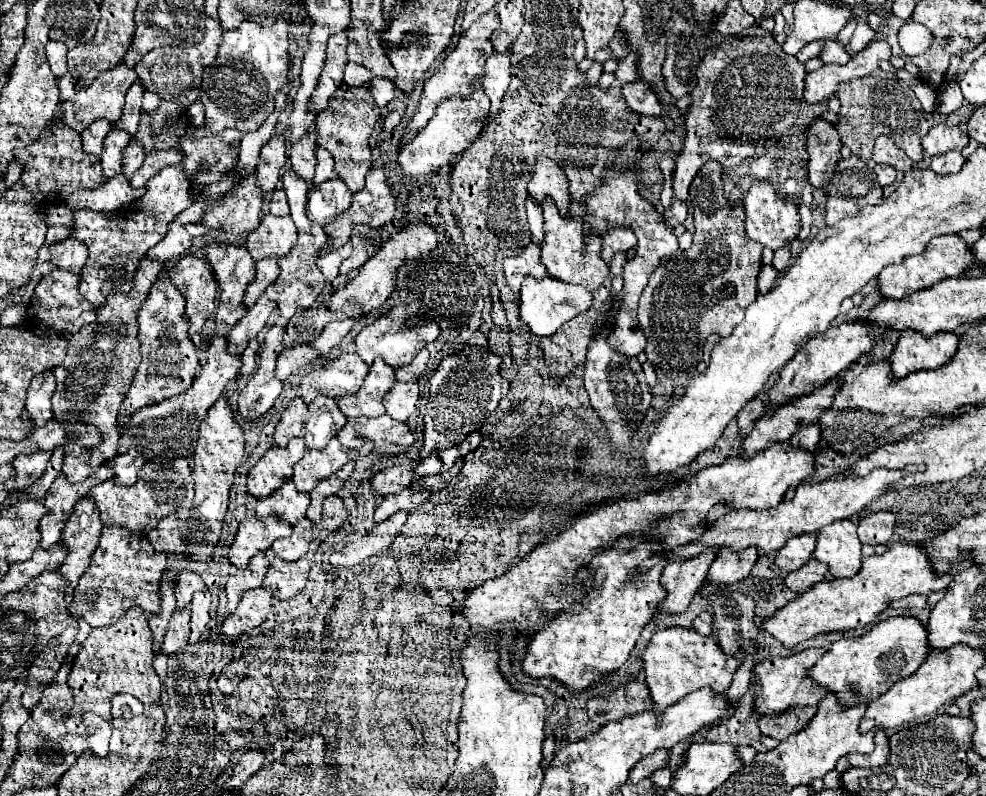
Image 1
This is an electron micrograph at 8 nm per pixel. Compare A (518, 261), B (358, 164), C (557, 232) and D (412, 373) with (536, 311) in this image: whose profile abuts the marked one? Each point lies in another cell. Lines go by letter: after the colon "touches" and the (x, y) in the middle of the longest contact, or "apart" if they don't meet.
A: touches (531, 277)
B: apart
C: touches (570, 283)
D: apart

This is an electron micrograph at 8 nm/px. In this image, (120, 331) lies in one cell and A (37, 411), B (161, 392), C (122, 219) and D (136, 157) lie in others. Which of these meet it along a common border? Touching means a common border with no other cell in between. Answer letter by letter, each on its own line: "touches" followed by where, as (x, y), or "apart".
A: touches (53, 392)
B: touches (139, 343)
C: touches (123, 293)
D: apart

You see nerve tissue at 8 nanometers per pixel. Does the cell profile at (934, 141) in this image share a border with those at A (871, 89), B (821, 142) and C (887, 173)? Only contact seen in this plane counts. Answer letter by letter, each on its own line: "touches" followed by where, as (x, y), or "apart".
A: touches (923, 137)
B: apart
C: apart

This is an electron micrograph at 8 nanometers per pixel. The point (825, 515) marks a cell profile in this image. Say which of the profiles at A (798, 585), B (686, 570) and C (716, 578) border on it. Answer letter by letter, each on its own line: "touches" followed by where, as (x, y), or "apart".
A: apart
B: touches (692, 557)
C: touches (740, 549)

